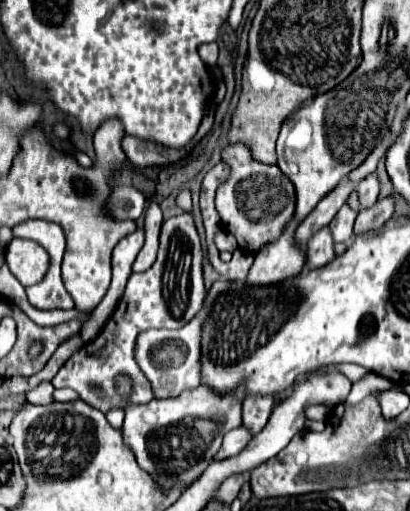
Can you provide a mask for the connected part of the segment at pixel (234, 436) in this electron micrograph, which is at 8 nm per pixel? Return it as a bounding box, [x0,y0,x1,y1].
[213,427,251,459]

